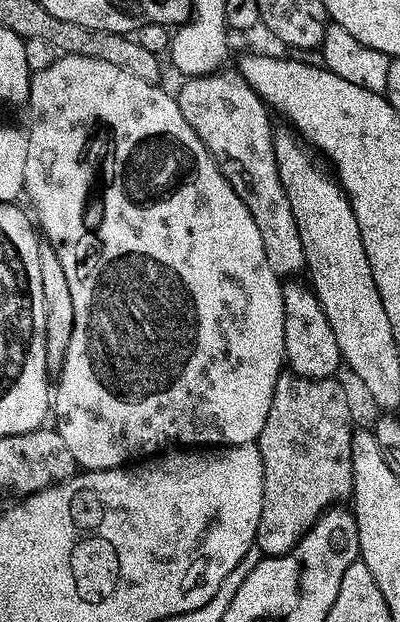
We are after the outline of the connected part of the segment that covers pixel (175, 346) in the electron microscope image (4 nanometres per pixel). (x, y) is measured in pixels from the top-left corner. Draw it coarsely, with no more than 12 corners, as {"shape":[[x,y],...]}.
{"shape":[[29,81],[98,472],[254,443],[285,294],[176,95]]}

